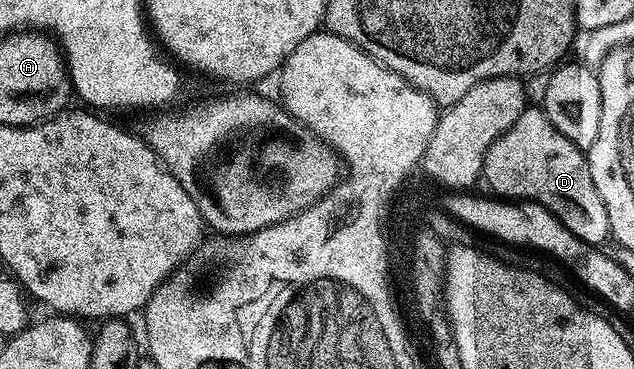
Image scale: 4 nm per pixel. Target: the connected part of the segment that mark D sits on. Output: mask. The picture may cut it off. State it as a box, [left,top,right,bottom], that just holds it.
[482,107,610,246]

